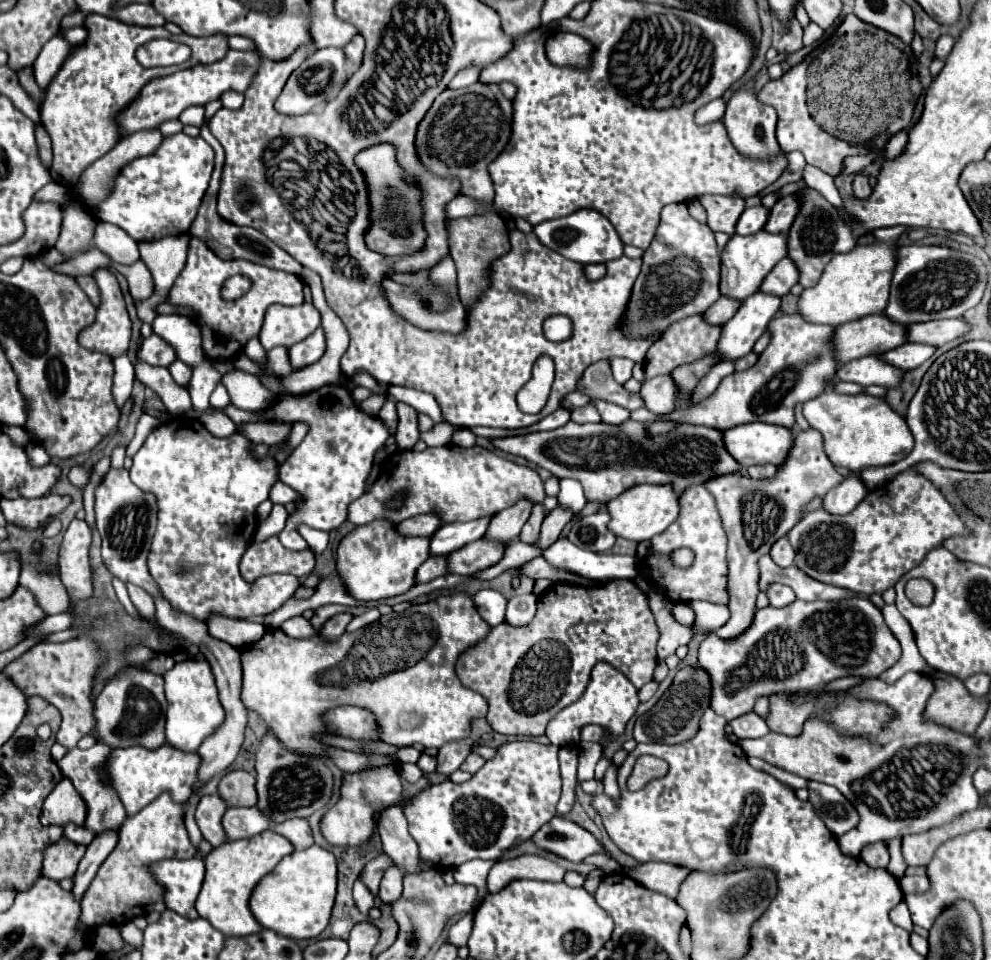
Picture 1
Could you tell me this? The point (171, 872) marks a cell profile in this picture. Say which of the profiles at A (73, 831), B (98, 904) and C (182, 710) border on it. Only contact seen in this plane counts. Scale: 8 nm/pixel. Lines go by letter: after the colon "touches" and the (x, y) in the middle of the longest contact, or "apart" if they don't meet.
A: apart
B: touches (161, 860)
C: apart

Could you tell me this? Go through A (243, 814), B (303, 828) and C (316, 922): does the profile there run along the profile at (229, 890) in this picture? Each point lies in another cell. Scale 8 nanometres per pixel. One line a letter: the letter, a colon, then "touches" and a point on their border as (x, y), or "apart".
A: touches (250, 836)
B: touches (285, 837)
C: touches (257, 884)

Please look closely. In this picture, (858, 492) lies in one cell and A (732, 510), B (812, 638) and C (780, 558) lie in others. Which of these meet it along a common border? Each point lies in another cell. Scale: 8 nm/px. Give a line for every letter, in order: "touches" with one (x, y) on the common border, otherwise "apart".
A: touches (834, 486)
B: apart
C: apart

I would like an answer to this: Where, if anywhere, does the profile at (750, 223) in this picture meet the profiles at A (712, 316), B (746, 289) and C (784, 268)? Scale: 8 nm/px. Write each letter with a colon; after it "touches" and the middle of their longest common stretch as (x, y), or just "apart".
A: apart
B: touches (749, 234)
C: apart

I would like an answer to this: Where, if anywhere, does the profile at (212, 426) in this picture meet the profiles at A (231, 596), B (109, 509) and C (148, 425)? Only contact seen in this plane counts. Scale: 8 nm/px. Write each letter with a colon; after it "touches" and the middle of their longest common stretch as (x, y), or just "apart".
A: touches (212, 433)
B: apart
C: apart

